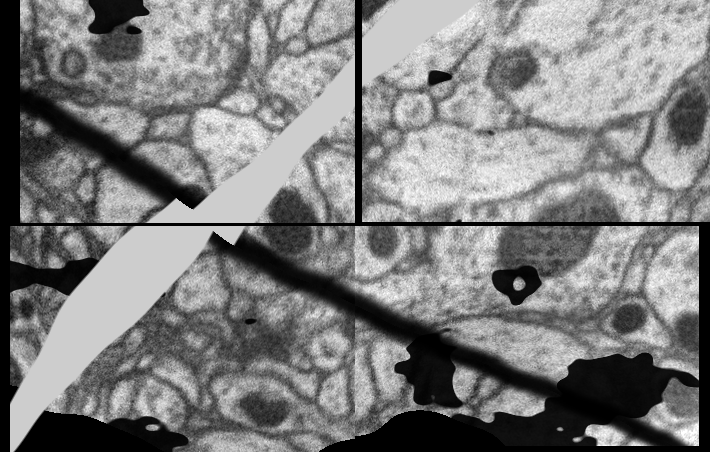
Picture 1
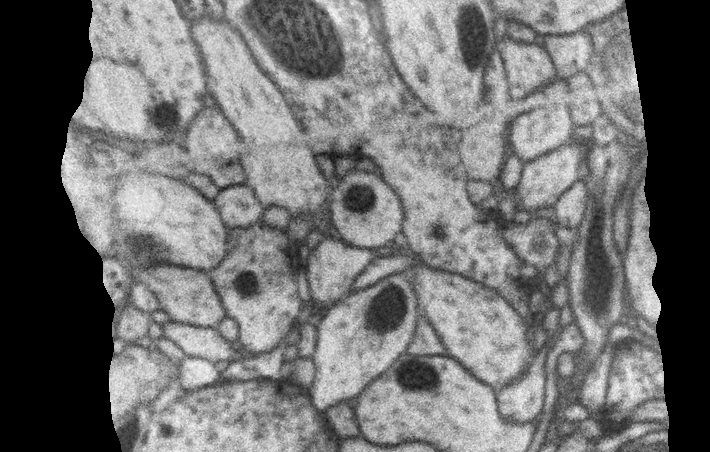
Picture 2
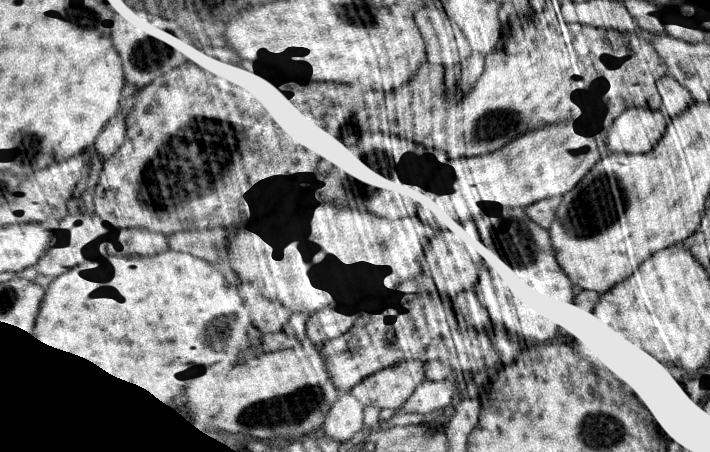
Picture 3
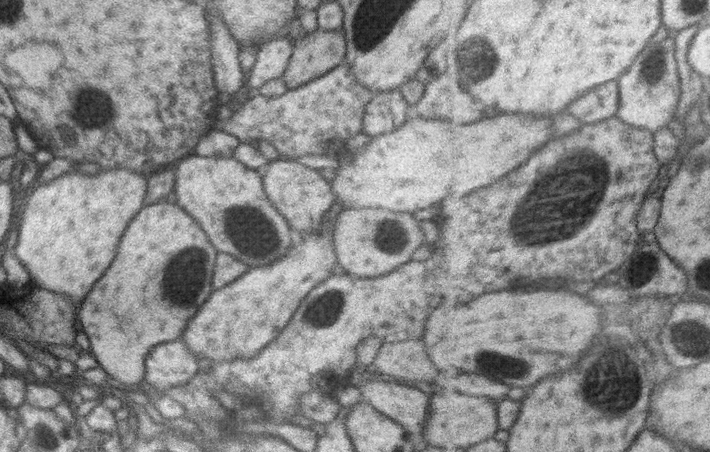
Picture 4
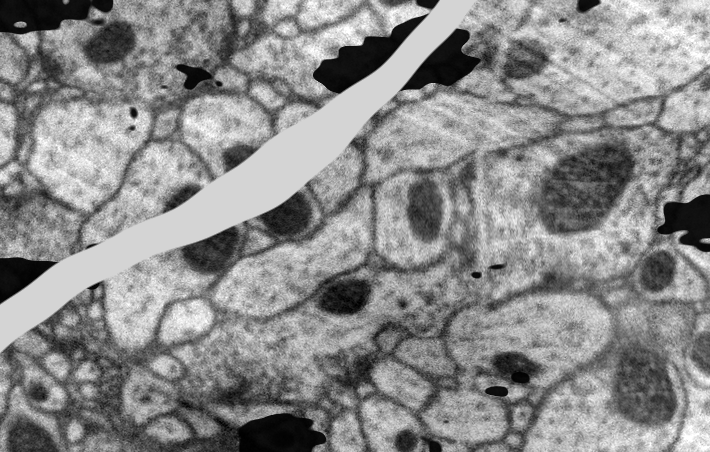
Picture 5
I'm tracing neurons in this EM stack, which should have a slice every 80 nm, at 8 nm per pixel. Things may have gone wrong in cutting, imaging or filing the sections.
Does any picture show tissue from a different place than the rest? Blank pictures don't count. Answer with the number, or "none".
none

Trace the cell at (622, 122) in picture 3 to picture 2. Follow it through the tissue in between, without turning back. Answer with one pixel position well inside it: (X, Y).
(521, 401)

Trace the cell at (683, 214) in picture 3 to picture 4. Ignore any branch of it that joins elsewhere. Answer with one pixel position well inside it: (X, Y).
(163, 270)

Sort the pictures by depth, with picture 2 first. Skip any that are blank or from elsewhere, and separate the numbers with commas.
2, 1, 4, 5, 3

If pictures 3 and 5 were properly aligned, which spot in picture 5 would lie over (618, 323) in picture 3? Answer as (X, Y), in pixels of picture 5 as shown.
(124, 118)

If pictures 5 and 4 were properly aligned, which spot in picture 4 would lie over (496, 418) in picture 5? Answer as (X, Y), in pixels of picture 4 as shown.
(481, 418)

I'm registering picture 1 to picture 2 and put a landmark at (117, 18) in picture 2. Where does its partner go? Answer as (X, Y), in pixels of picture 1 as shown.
(639, 35)

